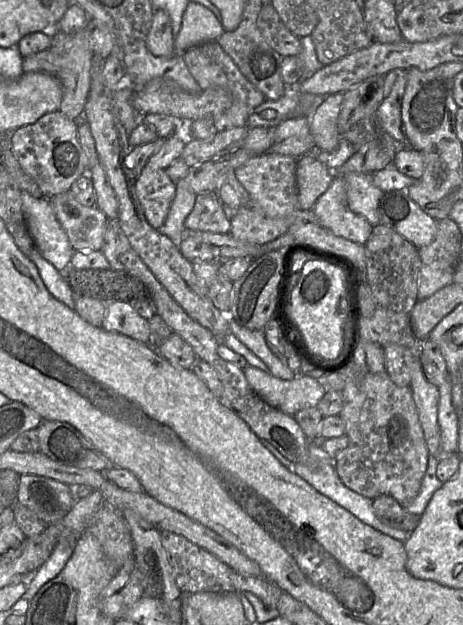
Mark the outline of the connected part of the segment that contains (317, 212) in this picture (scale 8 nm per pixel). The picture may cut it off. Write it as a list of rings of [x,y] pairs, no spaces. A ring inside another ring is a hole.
[[[334,175],[328,189],[316,200],[311,208],[316,221],[323,227],[329,229],[335,235],[343,237],[352,242],[364,245],[372,231],[368,221],[353,213],[347,205],[346,184],[344,176]]]

